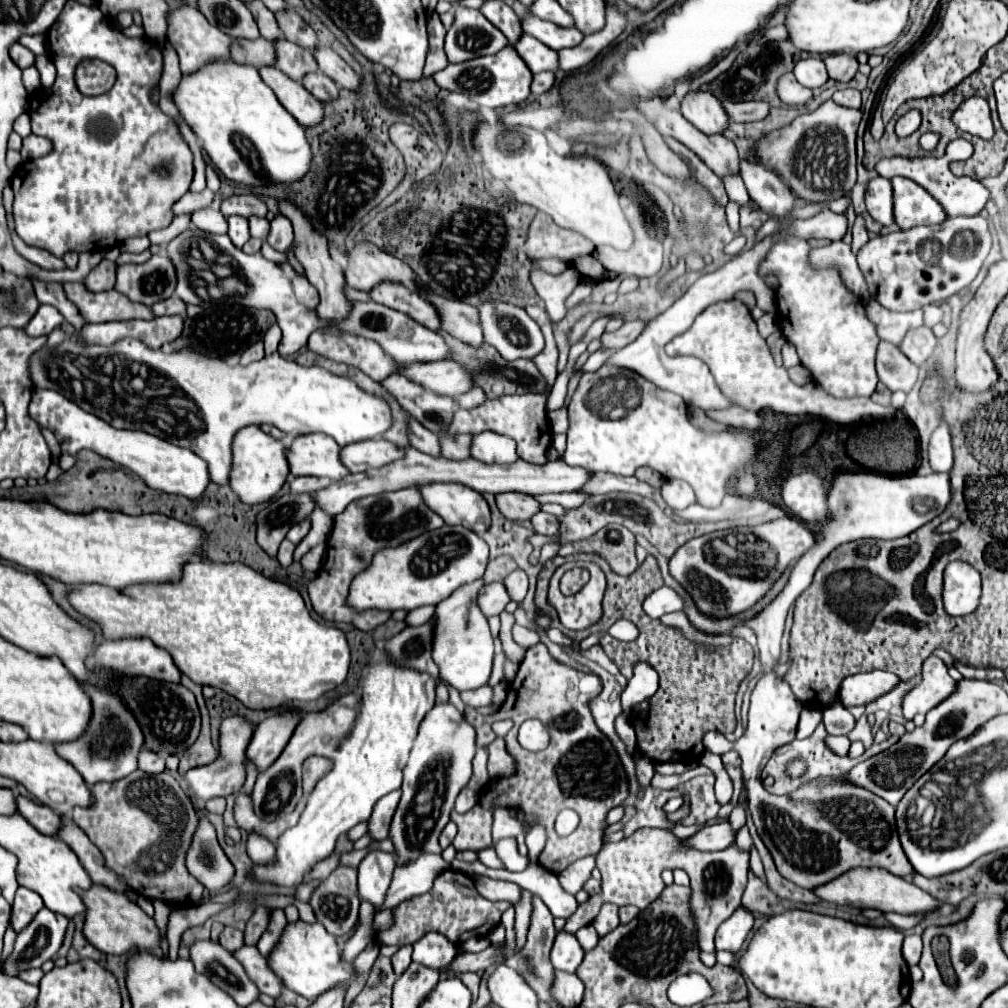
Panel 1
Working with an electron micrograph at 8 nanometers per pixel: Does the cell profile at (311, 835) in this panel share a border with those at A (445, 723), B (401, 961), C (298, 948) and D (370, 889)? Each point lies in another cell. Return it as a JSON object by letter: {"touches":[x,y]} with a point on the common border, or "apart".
{"A":{"touches":[412,746]},"B":"apart","C":"apart","D":"apart"}

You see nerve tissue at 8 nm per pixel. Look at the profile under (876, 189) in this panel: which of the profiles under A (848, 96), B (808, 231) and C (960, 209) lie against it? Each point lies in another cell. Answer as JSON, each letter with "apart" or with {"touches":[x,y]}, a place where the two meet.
{"A":"apart","B":"apart","C":{"touches":[883,176]}}

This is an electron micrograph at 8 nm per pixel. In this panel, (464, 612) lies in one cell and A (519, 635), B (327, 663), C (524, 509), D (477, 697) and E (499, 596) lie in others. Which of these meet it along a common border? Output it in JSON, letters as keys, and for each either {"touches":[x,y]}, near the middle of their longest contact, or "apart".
{"A":"apart","B":"apart","C":"apart","D":{"touches":[472,689]},"E":{"touches":[477,604]}}

